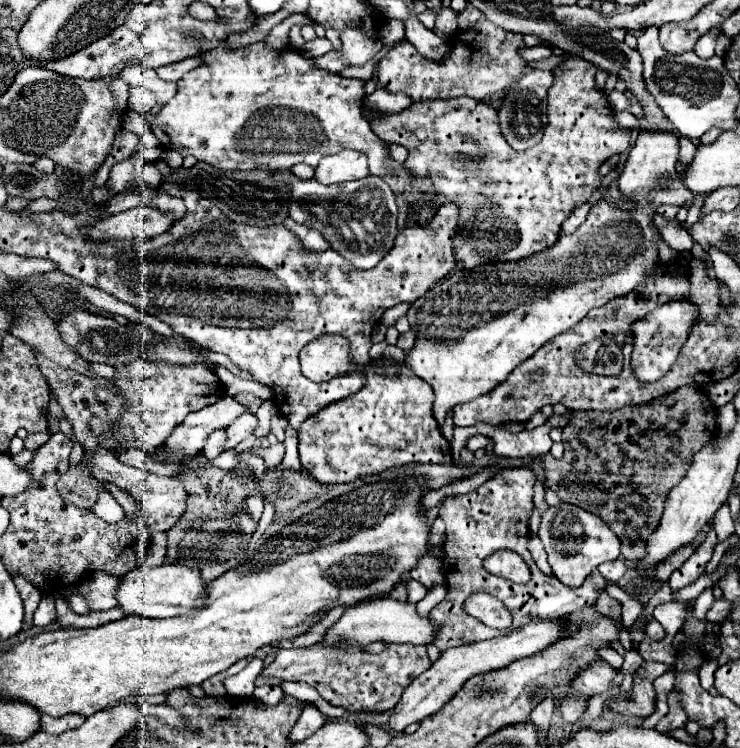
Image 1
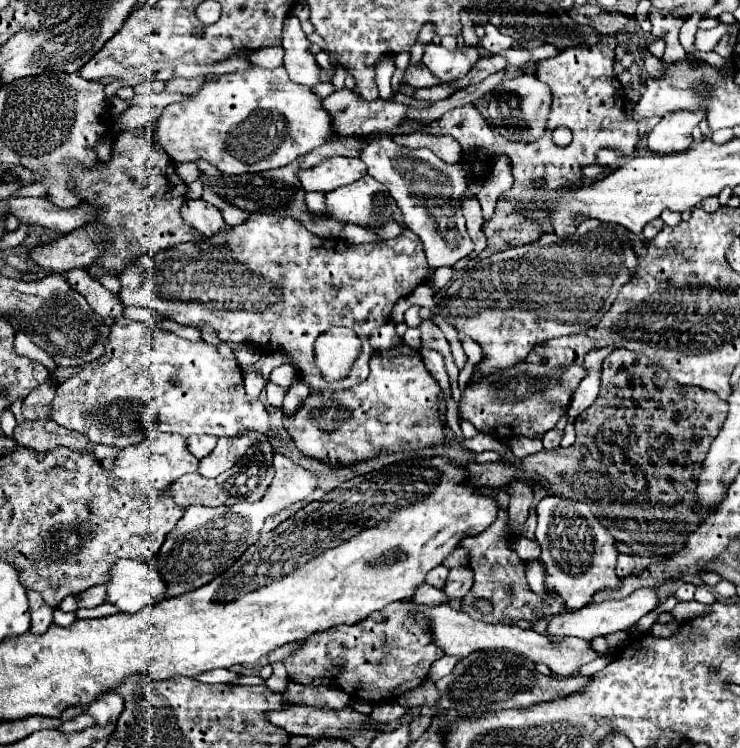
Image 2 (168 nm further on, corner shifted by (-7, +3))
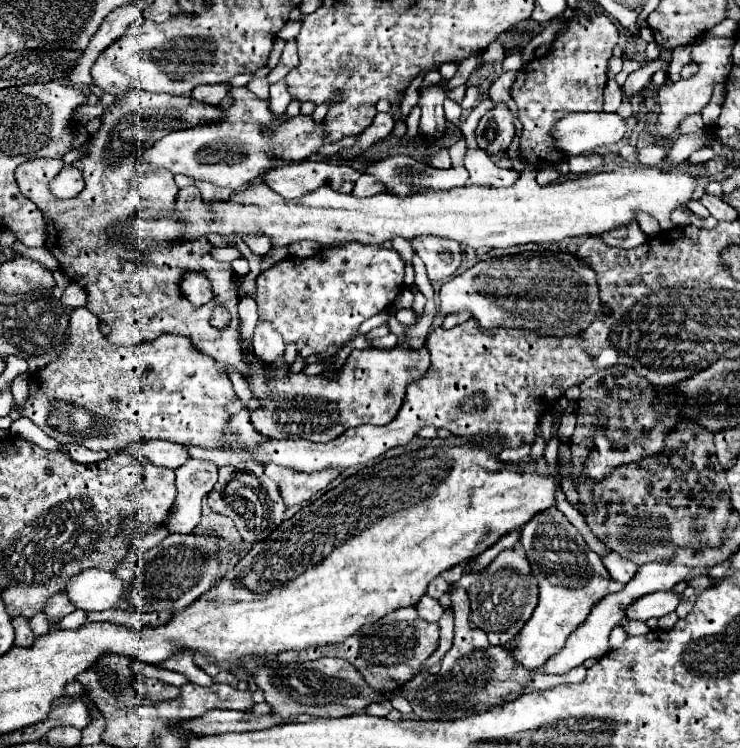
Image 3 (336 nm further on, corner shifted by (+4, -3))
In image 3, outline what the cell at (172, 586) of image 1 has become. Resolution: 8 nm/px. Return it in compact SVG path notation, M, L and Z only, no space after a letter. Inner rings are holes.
M88 569L68 583L66 591L72 603L84 611L106 611L116 607L126 595L126 583L112 571Z

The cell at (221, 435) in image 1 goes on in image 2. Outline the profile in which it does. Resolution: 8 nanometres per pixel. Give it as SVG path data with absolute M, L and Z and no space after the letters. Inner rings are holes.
M195 435L187 439L187 447L197 459L203 459L207 453L211 453L215 443L217 443L217 437L211 437L211 435Z

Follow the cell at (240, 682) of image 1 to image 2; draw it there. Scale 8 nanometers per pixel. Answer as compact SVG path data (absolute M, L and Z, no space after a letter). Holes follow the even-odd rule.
M215 669L211 673L203 673L199 677L195 677L197 681L201 683L233 683L239 675L233 673L233 671L227 671L227 669Z

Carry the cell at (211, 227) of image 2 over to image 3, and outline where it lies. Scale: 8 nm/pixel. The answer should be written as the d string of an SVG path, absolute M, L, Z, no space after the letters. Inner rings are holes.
M212 247L212 257L218 261L234 261L240 257L240 251L236 247Z

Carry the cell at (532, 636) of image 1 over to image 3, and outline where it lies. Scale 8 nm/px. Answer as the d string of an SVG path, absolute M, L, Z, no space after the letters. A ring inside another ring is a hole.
M672 591L648 593L624 609L624 619L626 621L634 621L634 619L646 621L650 617L664 617L676 609L678 601L680 601L678 595Z

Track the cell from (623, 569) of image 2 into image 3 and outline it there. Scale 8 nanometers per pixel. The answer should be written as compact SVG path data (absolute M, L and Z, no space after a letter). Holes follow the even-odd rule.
M610 553L610 555L604 557L604 567L608 567L608 573L612 575L612 579L616 579L618 583L624 583L624 585L636 573L636 565L628 563L628 559L624 559L624 557L616 555L616 553Z

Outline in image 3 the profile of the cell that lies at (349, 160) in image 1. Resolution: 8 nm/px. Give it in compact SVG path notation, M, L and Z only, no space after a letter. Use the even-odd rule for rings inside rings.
M320 161L310 163L286 163L280 165L268 175L264 181L276 193L286 199L298 199L308 193L314 193L320 187L332 187L334 191L350 193L360 173L348 165L330 165Z

